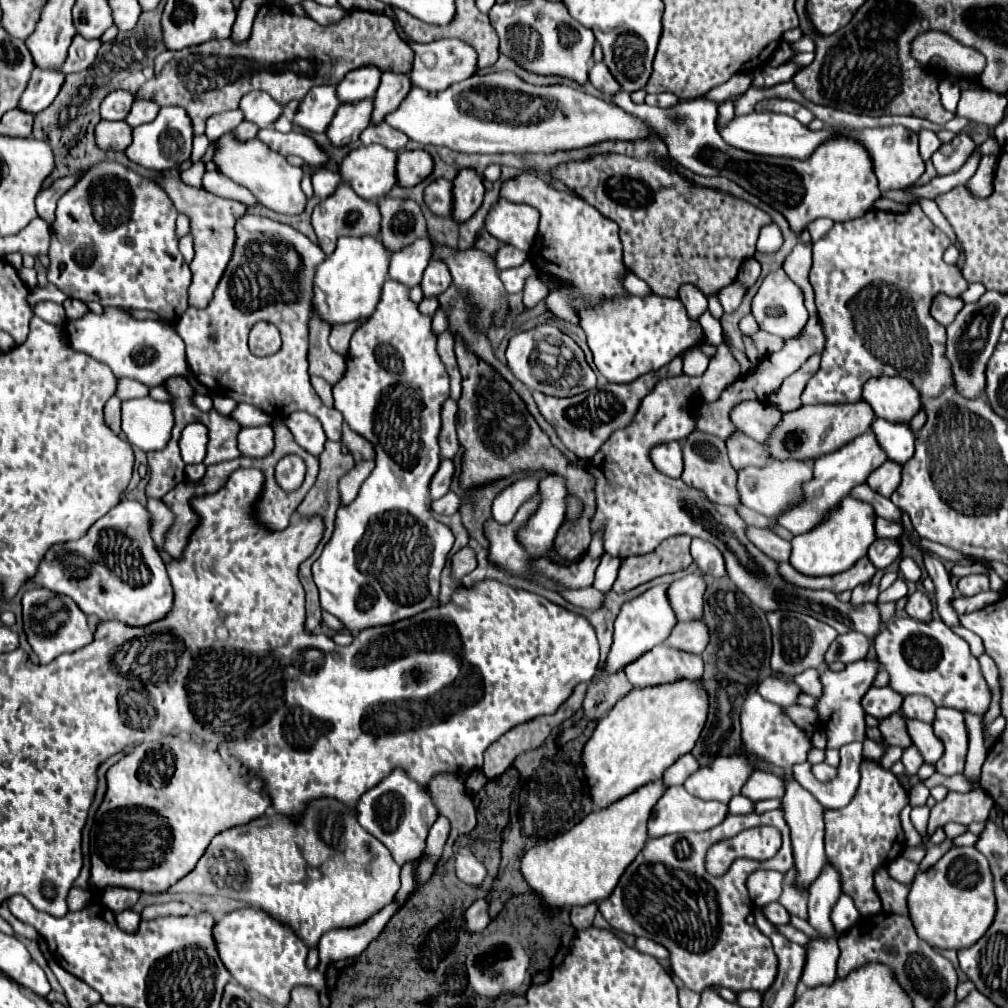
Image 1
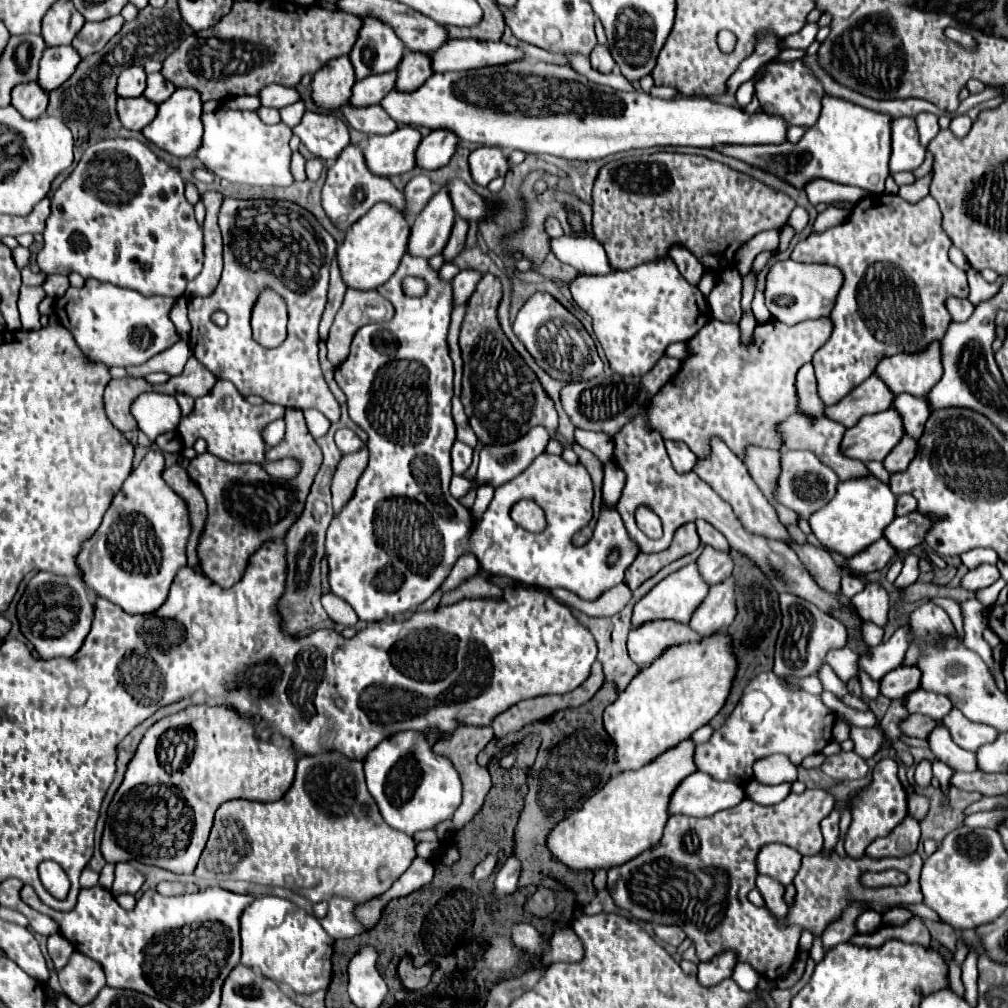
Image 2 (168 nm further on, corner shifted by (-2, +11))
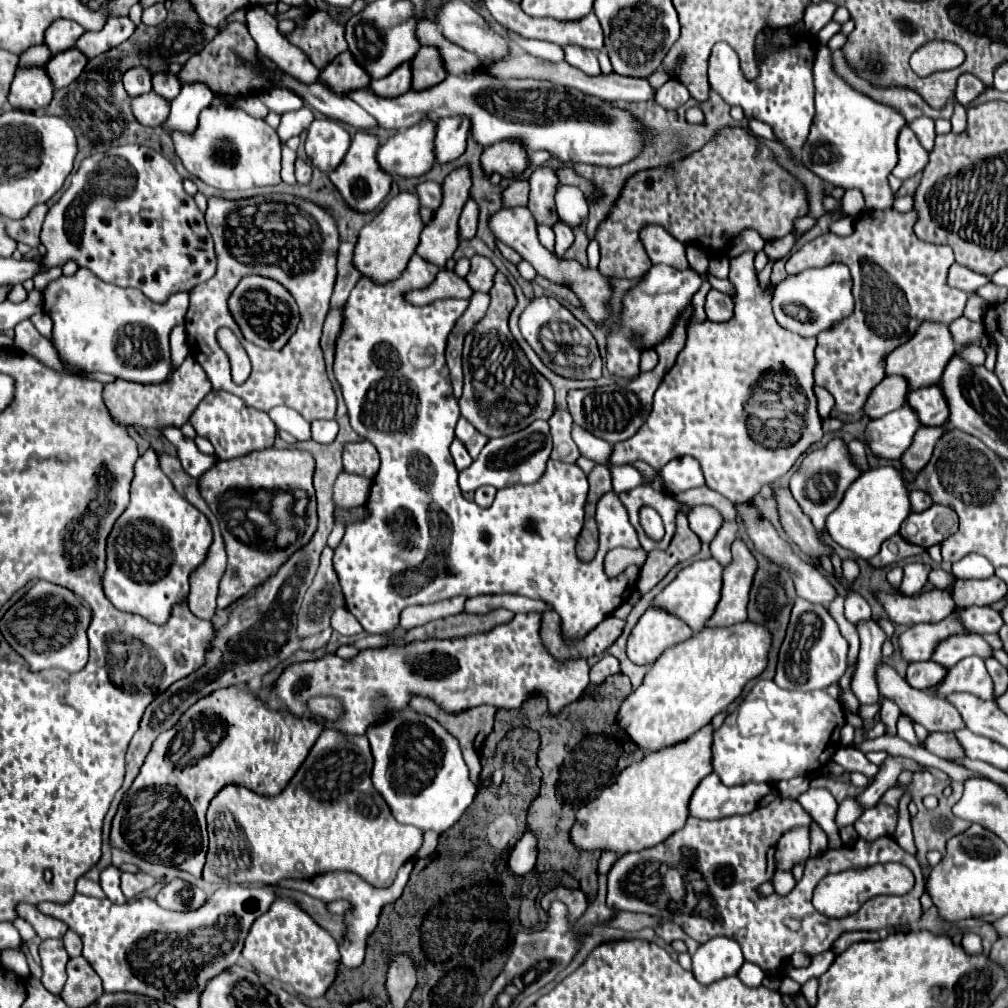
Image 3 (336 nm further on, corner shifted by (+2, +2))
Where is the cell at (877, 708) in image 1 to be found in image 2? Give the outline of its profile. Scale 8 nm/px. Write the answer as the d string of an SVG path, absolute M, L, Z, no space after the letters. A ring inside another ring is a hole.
M898 667L880 679L880 695L888 699L904 699L908 693L916 691L920 683L918 667Z

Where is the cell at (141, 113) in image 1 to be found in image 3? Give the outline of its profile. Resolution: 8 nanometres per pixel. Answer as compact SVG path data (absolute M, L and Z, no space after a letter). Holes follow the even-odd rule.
M156 72L152 78L152 86L154 86L154 92L166 100L174 100L182 88L180 78L174 72Z

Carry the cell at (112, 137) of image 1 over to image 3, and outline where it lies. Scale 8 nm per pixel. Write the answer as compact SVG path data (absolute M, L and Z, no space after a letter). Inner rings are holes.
M148 92L144 96L132 98L132 112L136 120L144 126L162 126L168 118L170 102L162 96L156 96L156 92Z

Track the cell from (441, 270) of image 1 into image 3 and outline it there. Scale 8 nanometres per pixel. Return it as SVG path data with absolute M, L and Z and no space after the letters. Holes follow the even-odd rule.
M470 198L464 208L462 208L462 216L460 216L460 236L462 238L472 238L476 236L476 228L478 228L478 202L474 198Z

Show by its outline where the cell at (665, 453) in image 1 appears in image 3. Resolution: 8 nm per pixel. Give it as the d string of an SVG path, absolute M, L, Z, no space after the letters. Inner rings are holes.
M682 456L676 458L672 462L668 462L662 470L660 470L666 486L678 494L678 492L686 492L690 488L696 486L704 486L704 476L700 472L700 464L698 460L692 460L692 456Z

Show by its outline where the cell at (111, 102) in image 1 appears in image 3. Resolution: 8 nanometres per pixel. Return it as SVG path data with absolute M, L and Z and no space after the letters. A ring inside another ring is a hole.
M134 66L124 72L124 88L130 96L142 96L152 90L152 72L144 66Z

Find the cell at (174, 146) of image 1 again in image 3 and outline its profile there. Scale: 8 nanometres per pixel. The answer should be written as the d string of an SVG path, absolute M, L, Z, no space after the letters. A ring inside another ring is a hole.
M200 82L184 84L180 96L172 100L172 110L168 120L164 122L164 128L168 132L180 130L180 132L192 134L198 126L200 112L206 106L210 106L212 98L214 98L214 92L206 84L200 84Z

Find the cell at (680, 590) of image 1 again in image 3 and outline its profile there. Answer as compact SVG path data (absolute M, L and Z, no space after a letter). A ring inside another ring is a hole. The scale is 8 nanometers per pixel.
M734 520L734 522L724 522L716 534L716 538L710 542L710 548L712 548L712 556L722 564L722 566L728 566L730 562L730 546L736 538L736 530L740 528L740 522Z

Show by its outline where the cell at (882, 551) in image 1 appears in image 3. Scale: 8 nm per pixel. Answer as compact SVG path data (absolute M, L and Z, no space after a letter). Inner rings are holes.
M934 504L924 512L910 514L904 520L900 534L912 544L930 548L946 540L950 534L954 534L956 528L958 528L956 512L944 504Z

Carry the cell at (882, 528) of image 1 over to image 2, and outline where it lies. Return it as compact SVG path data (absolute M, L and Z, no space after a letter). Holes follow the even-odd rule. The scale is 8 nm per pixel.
M900 495L896 501L896 517L908 515L916 511L916 499L912 499L912 495Z

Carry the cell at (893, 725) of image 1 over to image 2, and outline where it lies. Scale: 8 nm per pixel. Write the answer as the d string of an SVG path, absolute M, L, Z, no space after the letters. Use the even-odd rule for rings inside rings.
M908 715L906 719L900 721L900 731L908 737L926 739L926 735L932 731L934 725L936 725L936 721L926 715Z

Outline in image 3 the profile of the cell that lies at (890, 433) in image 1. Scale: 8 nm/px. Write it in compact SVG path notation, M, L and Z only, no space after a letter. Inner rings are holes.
M940 384L932 388L918 388L908 394L908 404L916 410L922 426L938 426L948 420L948 404Z

